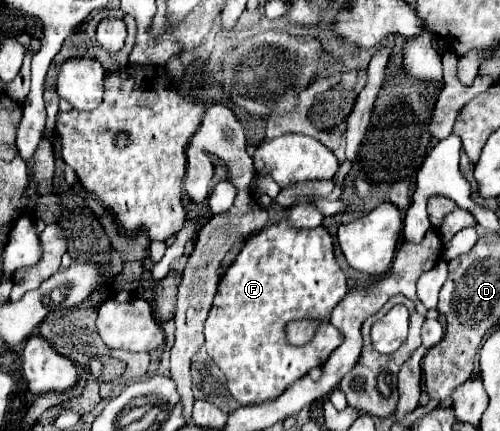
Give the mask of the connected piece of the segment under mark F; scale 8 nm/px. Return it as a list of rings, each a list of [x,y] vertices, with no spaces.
[[[283,216],[279,222],[251,236],[245,248],[239,252],[237,260],[229,266],[229,270],[221,278],[213,300],[213,308],[205,322],[207,354],[227,376],[227,384],[233,398],[243,406],[275,400],[295,380],[303,378],[311,368],[317,366],[321,368],[327,362],[329,354],[343,342],[341,330],[337,330],[329,320],[325,320],[319,326],[317,336],[309,344],[297,348],[285,340],[285,324],[289,320],[297,320],[305,316],[325,318],[329,316],[333,306],[343,300],[345,294],[347,294],[347,278],[333,256],[333,242],[325,226],[299,230],[289,224],[287,216]]]

